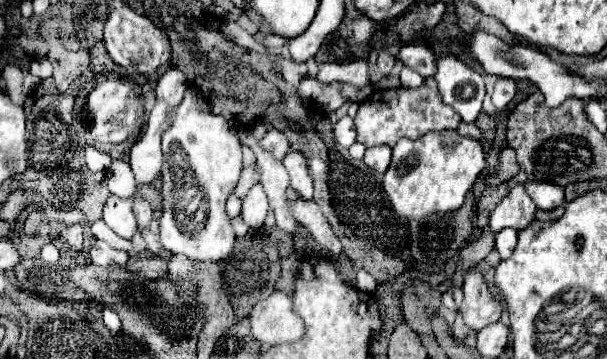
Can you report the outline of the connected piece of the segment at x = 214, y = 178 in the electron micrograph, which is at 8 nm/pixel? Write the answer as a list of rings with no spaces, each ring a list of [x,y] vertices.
[[[193,89],[187,91],[187,97],[169,113],[169,129],[163,131],[163,153],[165,153],[165,169],[163,169],[163,217],[161,217],[161,243],[171,253],[187,255],[193,261],[221,261],[227,259],[233,251],[235,233],[229,225],[229,217],[225,213],[227,195],[233,191],[241,165],[241,143],[237,137],[237,127],[231,125],[225,117],[215,115],[211,111],[201,111],[201,101]]]

